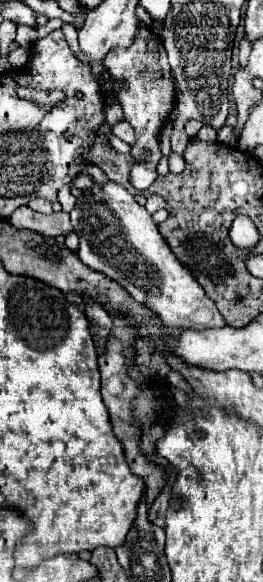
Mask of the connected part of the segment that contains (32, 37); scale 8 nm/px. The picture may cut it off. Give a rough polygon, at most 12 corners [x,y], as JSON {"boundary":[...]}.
{"boundary":[[18,25],[16,41],[22,47],[32,47],[36,27]]}

